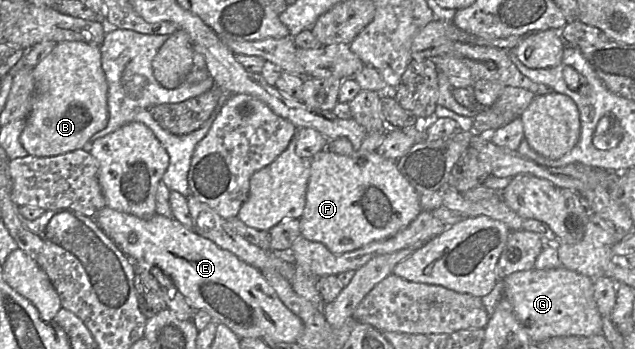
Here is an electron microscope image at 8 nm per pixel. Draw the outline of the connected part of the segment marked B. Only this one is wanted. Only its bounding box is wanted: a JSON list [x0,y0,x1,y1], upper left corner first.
[20,41,108,157]

